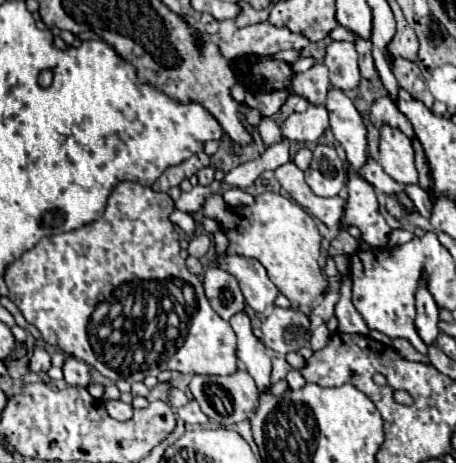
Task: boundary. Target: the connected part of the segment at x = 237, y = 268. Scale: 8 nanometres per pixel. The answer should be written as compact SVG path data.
M223 252L223 254L217 254L217 266L229 272L239 282L245 302L255 312L265 312L271 308L279 290L269 280L267 270L259 260L245 258L245 256L229 256Z

